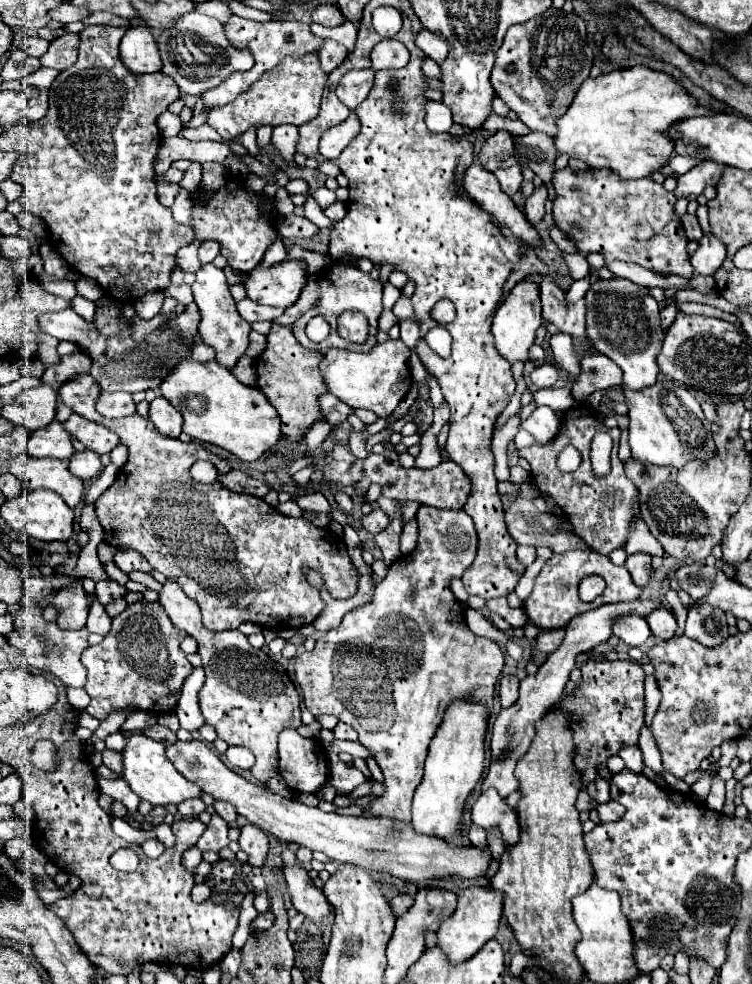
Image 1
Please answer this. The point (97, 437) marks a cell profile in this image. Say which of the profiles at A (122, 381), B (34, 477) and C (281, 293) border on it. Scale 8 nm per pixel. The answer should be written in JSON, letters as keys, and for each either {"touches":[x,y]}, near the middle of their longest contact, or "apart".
{"A":"apart","B":"apart","C":"apart"}

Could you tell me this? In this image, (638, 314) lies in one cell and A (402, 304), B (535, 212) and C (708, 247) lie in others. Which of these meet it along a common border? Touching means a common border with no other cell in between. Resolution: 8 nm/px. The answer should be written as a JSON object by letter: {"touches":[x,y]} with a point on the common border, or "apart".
{"A":"apart","B":"apart","C":"apart"}

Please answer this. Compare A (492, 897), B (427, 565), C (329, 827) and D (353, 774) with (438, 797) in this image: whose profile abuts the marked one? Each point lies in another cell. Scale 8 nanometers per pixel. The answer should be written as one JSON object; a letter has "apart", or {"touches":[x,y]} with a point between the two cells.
{"A":"apart","B":{"touches":[431,740]},"C":{"touches":[425,834]},"D":"apart"}

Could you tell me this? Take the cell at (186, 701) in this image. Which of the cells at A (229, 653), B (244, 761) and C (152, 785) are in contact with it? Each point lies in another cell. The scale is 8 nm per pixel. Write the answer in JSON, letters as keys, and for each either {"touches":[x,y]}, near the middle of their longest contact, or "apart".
{"A":{"touches":[198,695]},"B":"apart","C":"apart"}

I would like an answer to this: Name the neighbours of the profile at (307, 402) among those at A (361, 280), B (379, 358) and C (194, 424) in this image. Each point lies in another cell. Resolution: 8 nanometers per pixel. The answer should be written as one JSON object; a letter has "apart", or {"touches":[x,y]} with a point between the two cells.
{"A":{"touches":[301,343]},"B":{"touches":[320,372]},"C":{"touches":[273,407]}}

